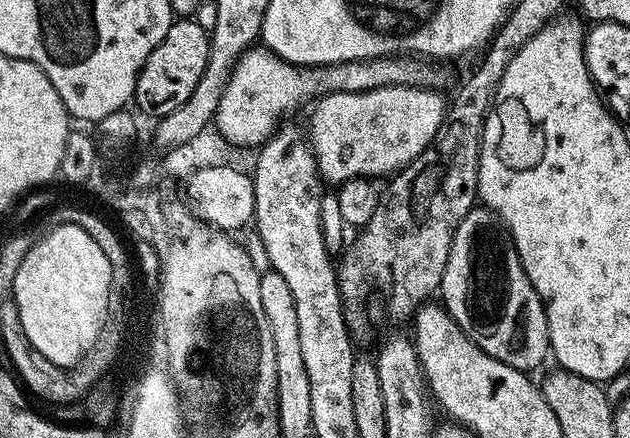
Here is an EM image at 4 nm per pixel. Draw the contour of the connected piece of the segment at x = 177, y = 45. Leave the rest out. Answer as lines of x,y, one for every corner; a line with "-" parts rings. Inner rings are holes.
178,18
173,21
164,34
160,46
148,54
148,62
138,72
134,100
148,115
159,118
174,112
189,101
193,91
203,83
202,75
210,64
211,33
198,25
197,19

